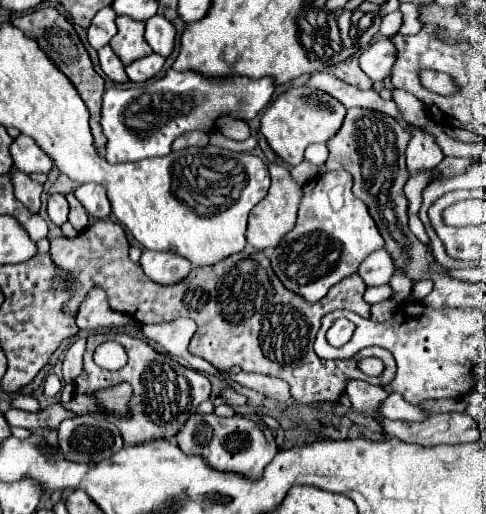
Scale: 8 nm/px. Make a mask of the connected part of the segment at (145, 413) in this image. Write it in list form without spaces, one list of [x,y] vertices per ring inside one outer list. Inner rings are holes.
[[[93,333],[87,337],[83,373],[75,379],[75,397],[71,399],[71,403],[65,403],[65,409],[75,415],[97,413],[97,409],[93,409],[93,393],[97,393],[97,389],[107,389],[109,385],[119,385],[121,381],[129,381],[133,385],[133,413],[129,413],[129,417],[115,417],[115,413],[111,413],[109,421],[119,427],[125,443],[143,443],[151,439],[171,441],[181,429],[181,425],[189,419],[189,415],[197,411],[199,403],[209,399],[211,395],[211,381],[205,375],[177,361],[171,361],[169,355],[155,351],[149,343],[127,333]],[[105,341],[117,341],[125,347],[129,361],[123,369],[105,371],[95,365],[93,351]]]

